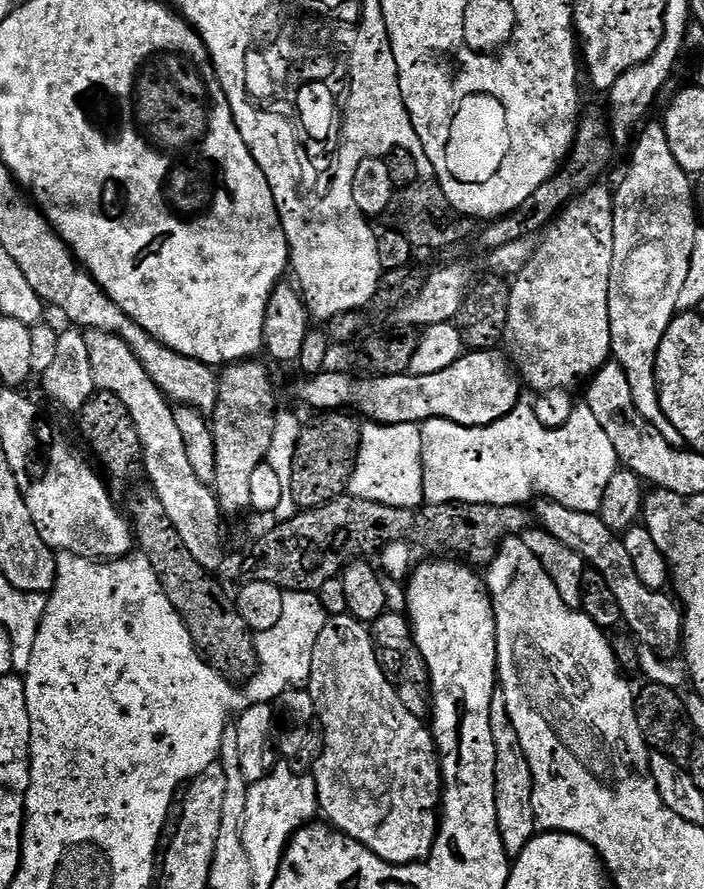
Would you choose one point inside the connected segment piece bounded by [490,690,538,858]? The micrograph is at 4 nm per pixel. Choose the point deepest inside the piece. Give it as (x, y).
(514, 785)

